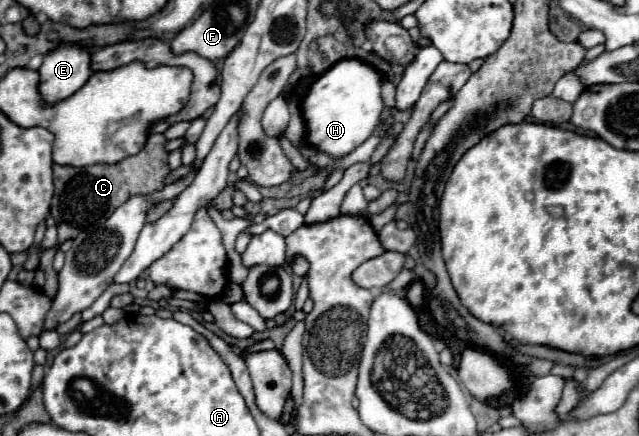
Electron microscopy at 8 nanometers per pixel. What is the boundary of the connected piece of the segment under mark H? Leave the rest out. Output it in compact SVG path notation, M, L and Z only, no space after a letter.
M343 59L327 69L303 99L307 143L331 157L343 157L359 147L381 121L381 111L385 109L381 83L381 73L359 59Z

